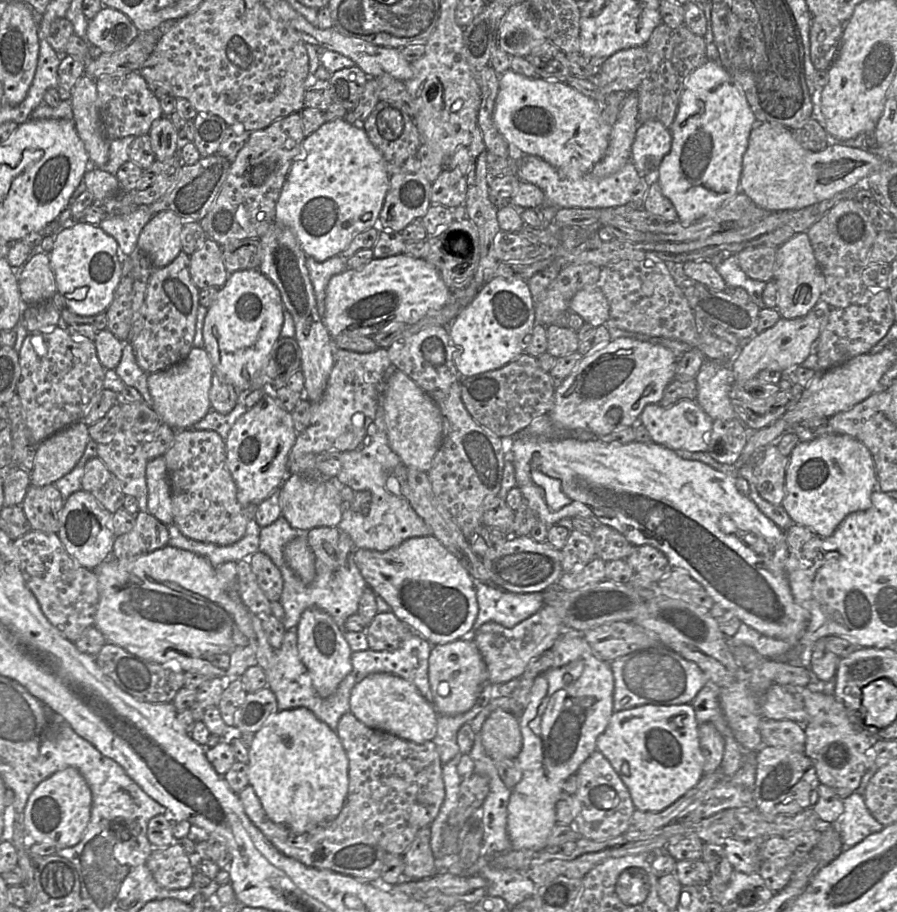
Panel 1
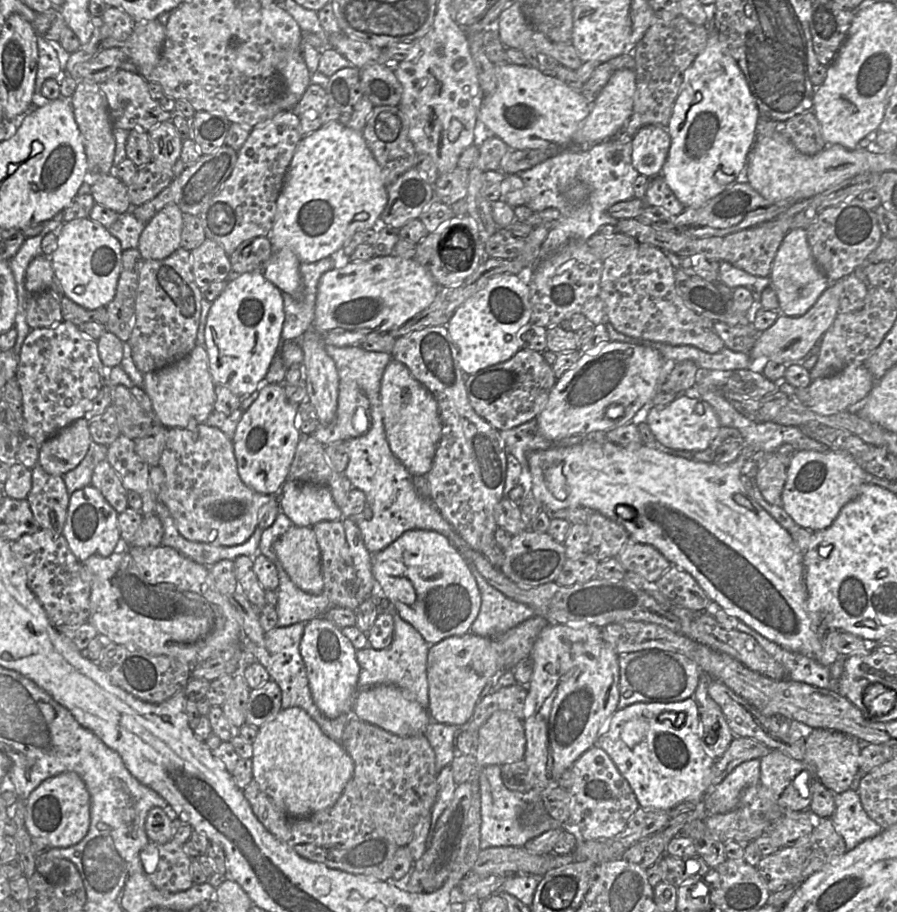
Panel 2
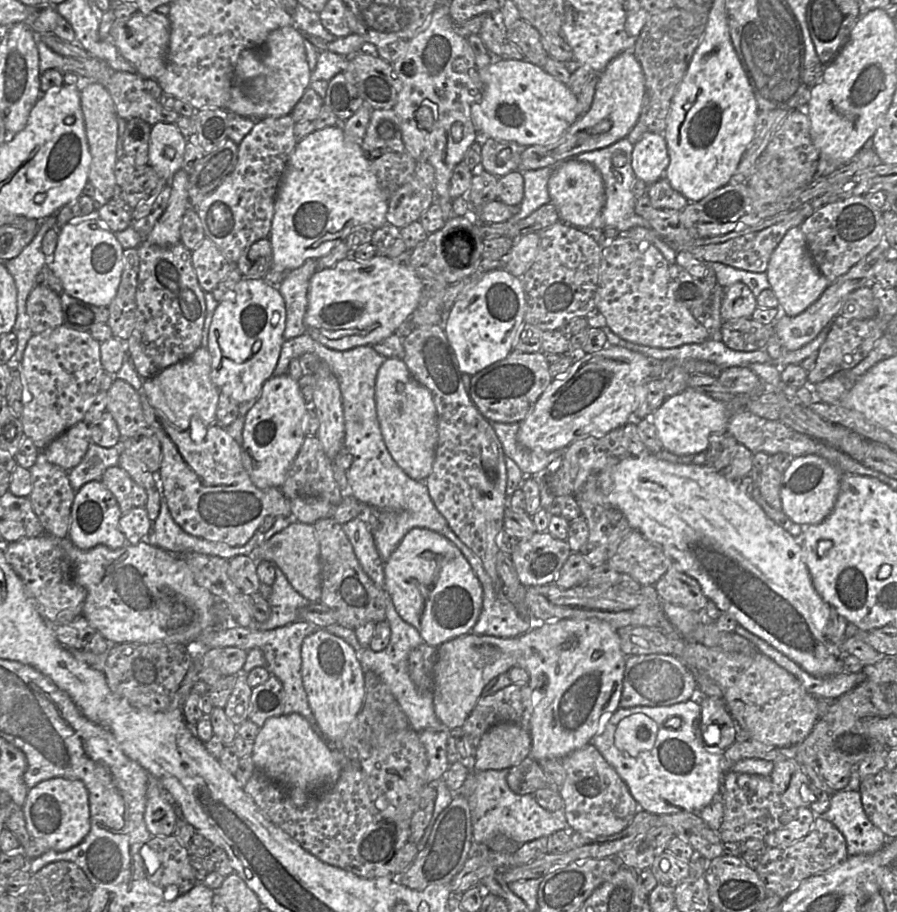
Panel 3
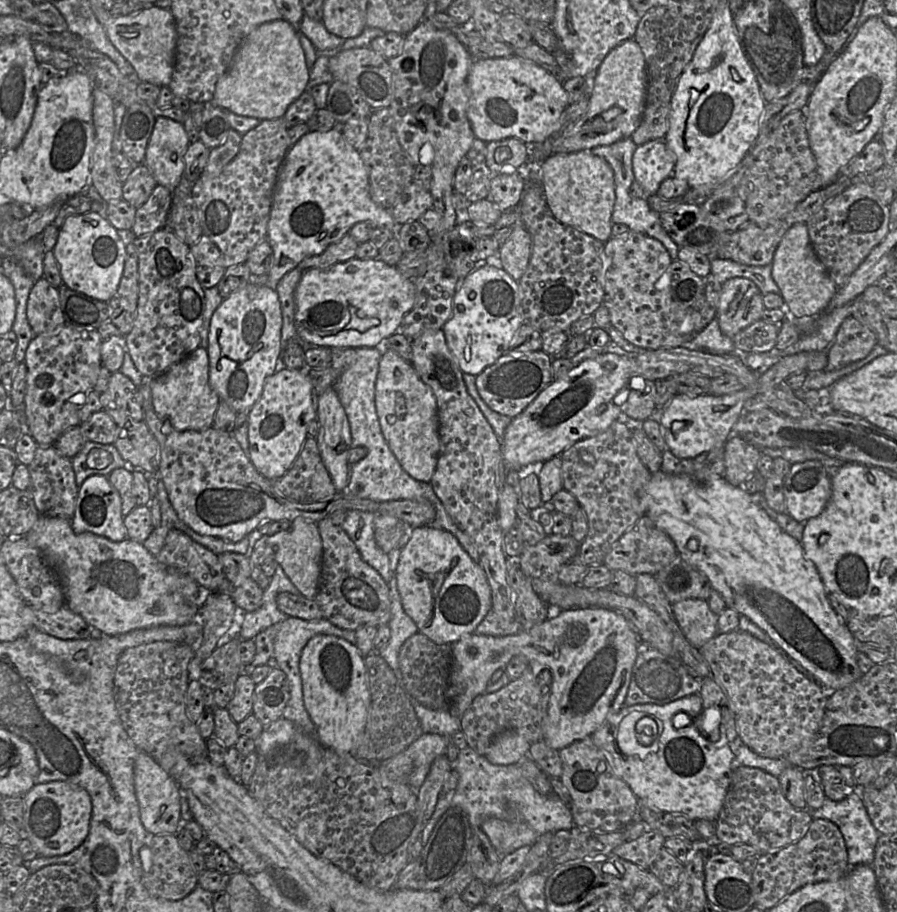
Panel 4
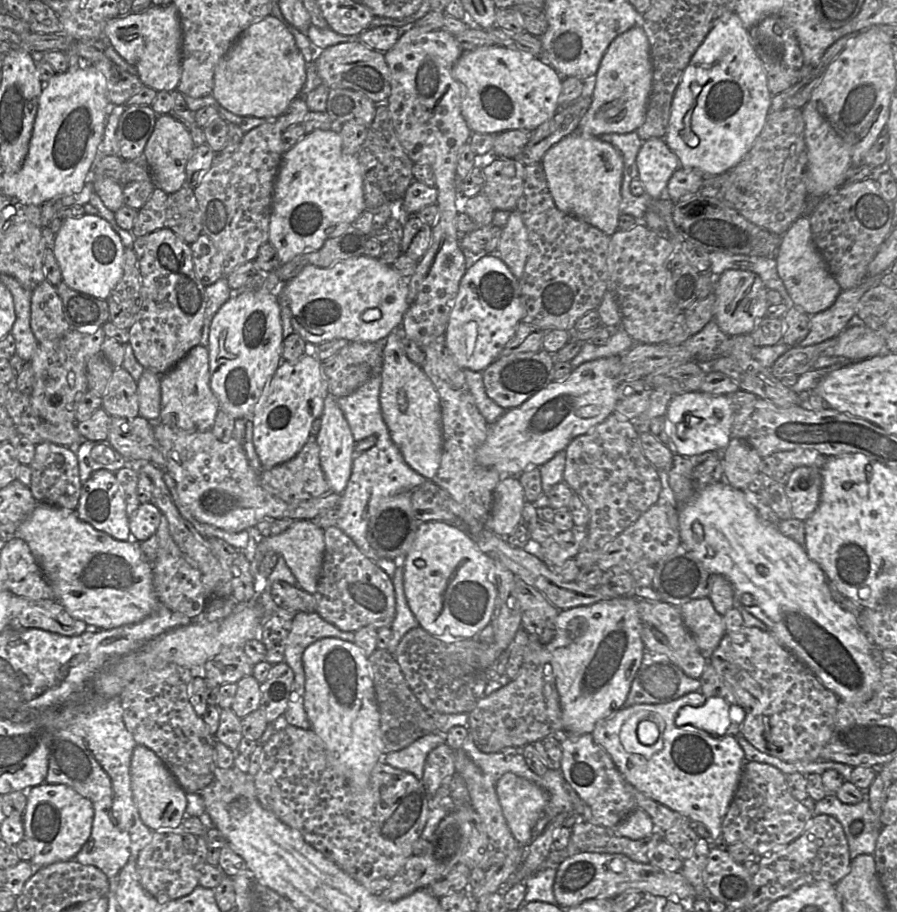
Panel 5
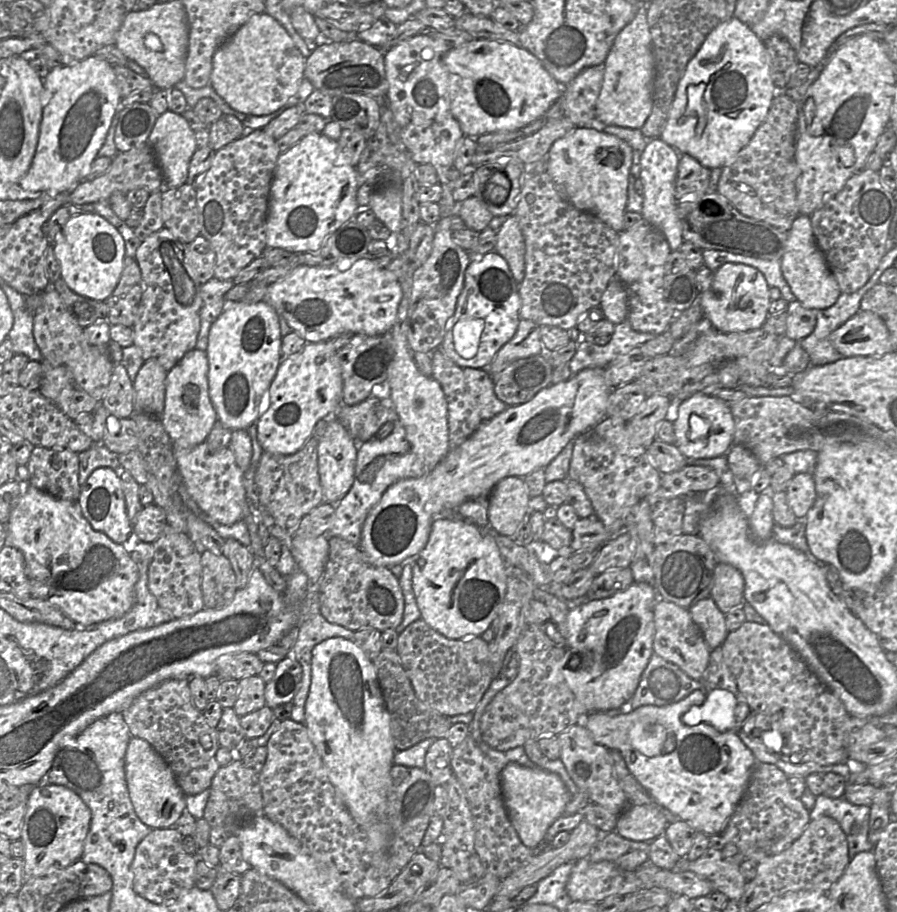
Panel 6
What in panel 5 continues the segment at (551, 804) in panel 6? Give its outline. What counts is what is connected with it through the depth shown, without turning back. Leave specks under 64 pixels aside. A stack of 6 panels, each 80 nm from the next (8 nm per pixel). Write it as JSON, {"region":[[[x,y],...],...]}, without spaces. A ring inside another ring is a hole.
{"region":[[[507,772],[496,783],[503,816],[519,844],[528,846],[534,839],[534,827],[545,813],[547,792],[535,783]]]}

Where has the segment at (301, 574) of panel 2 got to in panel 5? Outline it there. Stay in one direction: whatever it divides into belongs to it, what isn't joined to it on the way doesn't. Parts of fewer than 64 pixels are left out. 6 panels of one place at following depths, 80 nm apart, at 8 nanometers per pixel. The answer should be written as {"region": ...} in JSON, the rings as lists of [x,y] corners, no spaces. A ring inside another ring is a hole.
{"region":[[[296,520],[285,532],[274,536],[264,536],[258,544],[254,558],[251,561],[254,578],[255,573],[259,572],[259,563],[268,552],[275,552],[283,557],[296,578],[297,585],[305,592],[314,595],[317,590],[325,553],[324,529],[311,520]]]}

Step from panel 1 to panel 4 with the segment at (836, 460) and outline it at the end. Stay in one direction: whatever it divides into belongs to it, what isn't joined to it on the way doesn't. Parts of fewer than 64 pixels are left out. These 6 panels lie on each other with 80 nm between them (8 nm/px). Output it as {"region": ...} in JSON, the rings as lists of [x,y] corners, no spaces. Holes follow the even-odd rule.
{"region":[[[819,461],[795,463],[783,480],[783,493],[787,513],[800,523],[805,523],[822,513],[831,497],[831,472]]]}

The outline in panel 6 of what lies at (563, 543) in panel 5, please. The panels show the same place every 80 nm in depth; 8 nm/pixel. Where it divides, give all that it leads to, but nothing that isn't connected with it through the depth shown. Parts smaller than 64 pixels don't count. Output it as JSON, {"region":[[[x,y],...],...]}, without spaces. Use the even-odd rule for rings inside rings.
{"region":[[[592,515],[576,522],[569,548],[557,550],[557,553],[558,556],[570,556],[580,551],[597,551],[607,541],[608,533],[604,525]]]}

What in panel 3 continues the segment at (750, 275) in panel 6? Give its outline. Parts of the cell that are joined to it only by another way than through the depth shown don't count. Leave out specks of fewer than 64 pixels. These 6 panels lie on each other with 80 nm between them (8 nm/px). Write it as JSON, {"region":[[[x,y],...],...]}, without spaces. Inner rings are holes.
{"region":[[[736,282],[725,289],[720,315],[724,322],[751,318],[756,308],[757,298],[749,287],[742,282]]]}

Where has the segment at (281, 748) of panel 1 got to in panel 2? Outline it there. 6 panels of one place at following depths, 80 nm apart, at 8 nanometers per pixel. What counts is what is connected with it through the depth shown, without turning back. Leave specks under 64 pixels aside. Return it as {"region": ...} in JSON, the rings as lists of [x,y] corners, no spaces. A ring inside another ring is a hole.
{"region":[[[281,710],[258,728],[252,743],[252,775],[272,802],[292,817],[332,807],[351,779],[354,763],[340,742],[328,737],[305,710]]]}

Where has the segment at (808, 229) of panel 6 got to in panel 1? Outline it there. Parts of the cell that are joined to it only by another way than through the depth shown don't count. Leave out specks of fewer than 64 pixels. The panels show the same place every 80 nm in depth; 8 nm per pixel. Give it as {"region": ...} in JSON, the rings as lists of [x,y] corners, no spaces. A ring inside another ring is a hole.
{"region":[[[806,232],[795,234],[776,248],[773,278],[777,287],[777,306],[781,318],[796,319],[806,316],[820,300],[825,275],[814,257]]]}

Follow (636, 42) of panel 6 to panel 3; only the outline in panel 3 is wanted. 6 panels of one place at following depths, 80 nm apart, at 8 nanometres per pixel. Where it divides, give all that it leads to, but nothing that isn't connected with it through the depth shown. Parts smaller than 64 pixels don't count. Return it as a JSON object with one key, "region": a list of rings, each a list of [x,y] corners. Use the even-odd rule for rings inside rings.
{"region":[[[632,50],[624,51],[597,74],[598,82],[590,109],[565,133],[550,144],[524,148],[519,171],[529,171],[558,164],[575,158],[578,154],[601,149],[626,138],[637,123],[645,95],[645,77],[642,67]]]}

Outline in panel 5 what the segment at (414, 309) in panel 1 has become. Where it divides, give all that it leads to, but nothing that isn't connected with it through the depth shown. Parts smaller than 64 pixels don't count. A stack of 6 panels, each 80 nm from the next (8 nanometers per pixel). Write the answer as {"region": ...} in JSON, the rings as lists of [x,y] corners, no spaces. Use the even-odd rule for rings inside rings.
{"region":[[[361,255],[339,260],[328,268],[306,266],[297,276],[284,282],[284,298],[291,310],[294,332],[307,343],[319,345],[335,339],[348,341],[378,342],[385,340],[399,326],[408,309],[407,295],[410,279],[402,278],[391,266],[378,258]]]}

